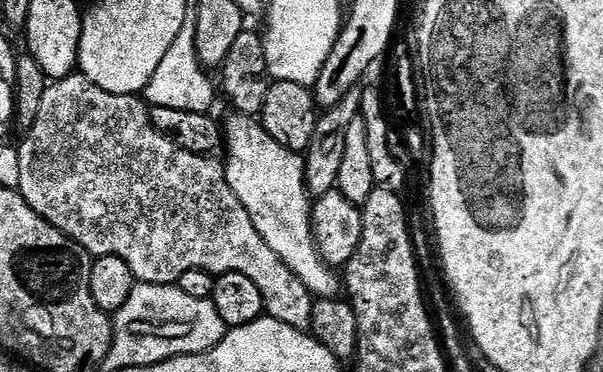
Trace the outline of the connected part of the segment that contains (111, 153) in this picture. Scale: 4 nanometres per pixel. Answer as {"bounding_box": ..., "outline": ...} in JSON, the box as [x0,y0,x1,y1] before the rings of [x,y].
{"bounding_box":[16,72,315,331],"outline":[[[75,72],[66,78],[51,81],[47,85],[44,100],[40,100],[40,112],[36,112],[36,120],[25,131],[25,134],[26,139],[20,144],[17,143],[16,146],[19,156],[18,193],[24,196],[26,203],[45,222],[52,223],[56,229],[64,232],[73,242],[86,249],[91,256],[99,258],[120,256],[120,260],[124,260],[124,264],[128,264],[128,268],[132,268],[134,277],[139,283],[152,286],[168,286],[177,283],[178,278],[184,276],[184,272],[189,270],[206,270],[215,276],[227,272],[240,272],[240,276],[248,276],[248,280],[252,280],[252,284],[256,284],[256,288],[260,288],[262,305],[269,317],[280,320],[297,330],[309,331],[310,316],[315,299],[310,291],[304,288],[304,284],[299,278],[291,272],[288,264],[284,264],[280,260],[280,256],[276,256],[276,252],[272,252],[272,248],[268,248],[268,244],[264,244],[264,236],[260,236],[260,232],[256,232],[250,219],[250,213],[246,211],[244,204],[240,204],[236,192],[232,192],[232,188],[228,184],[225,165],[205,154],[188,152],[177,146],[170,138],[165,138],[163,134],[156,132],[156,128],[150,123],[150,111],[147,103],[141,97],[133,94],[104,92],[104,88],[92,84],[92,80],[88,80],[80,72]]]}

